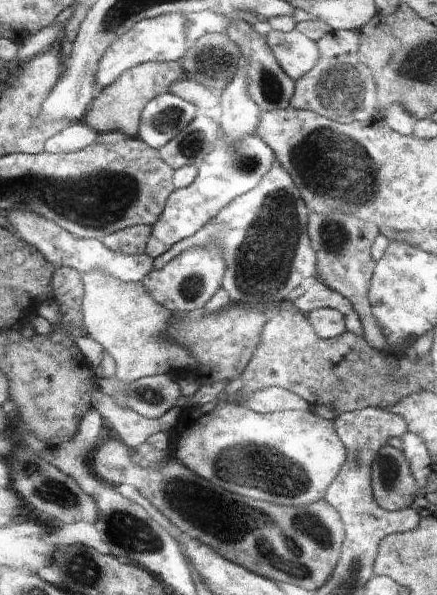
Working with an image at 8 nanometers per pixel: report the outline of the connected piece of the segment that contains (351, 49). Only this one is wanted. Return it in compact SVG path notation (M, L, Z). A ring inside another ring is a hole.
M336 30L328 33L316 41L319 47L319 58L314 67L301 78L295 80L295 90L289 105L297 110L310 110L320 113L328 119L344 123L354 121L369 121L376 111L376 87L372 81L370 71L358 63L359 39L357 31ZM324 85L328 87L322 87Z

